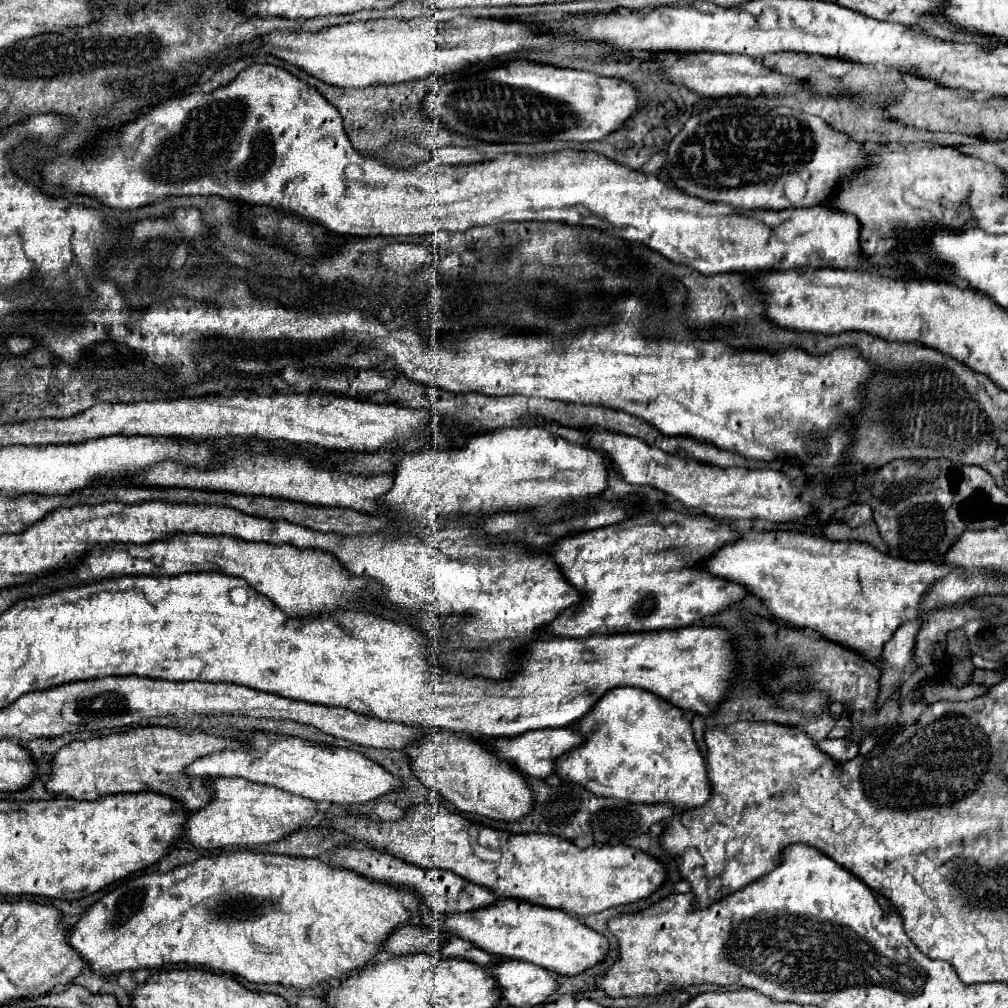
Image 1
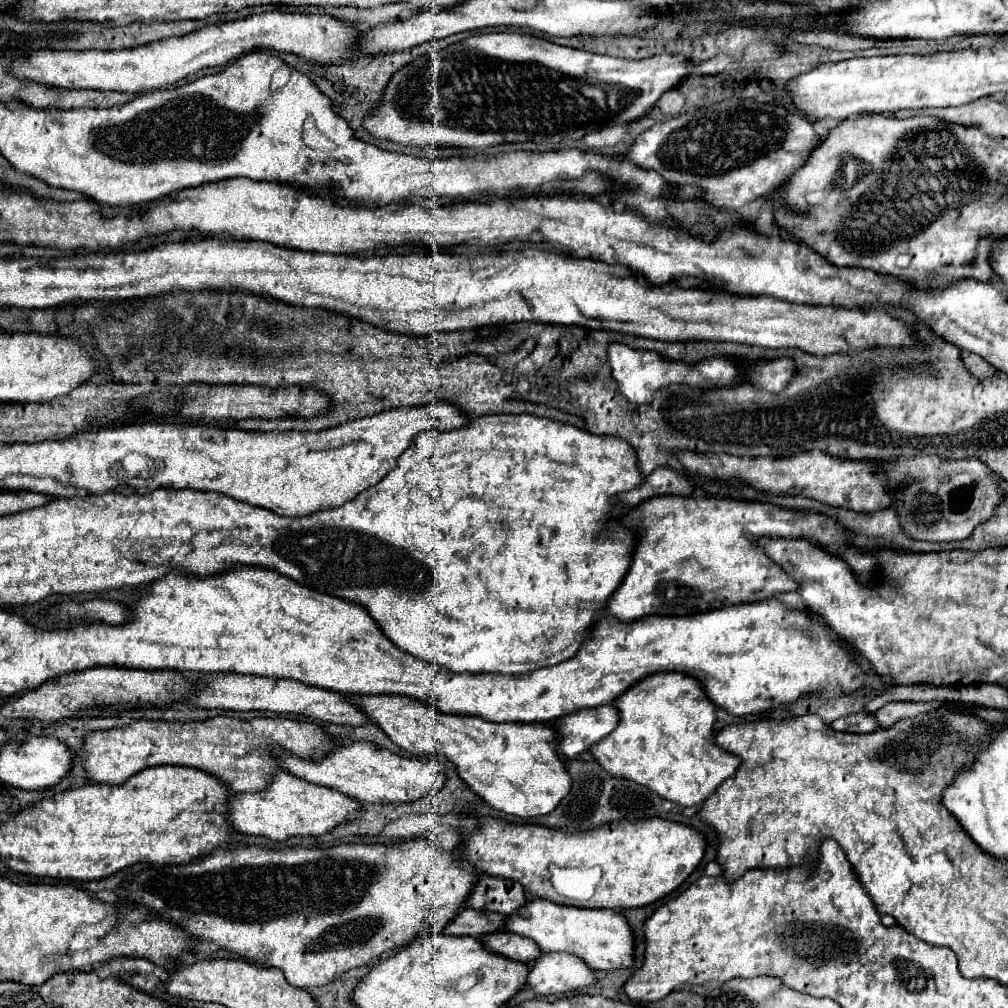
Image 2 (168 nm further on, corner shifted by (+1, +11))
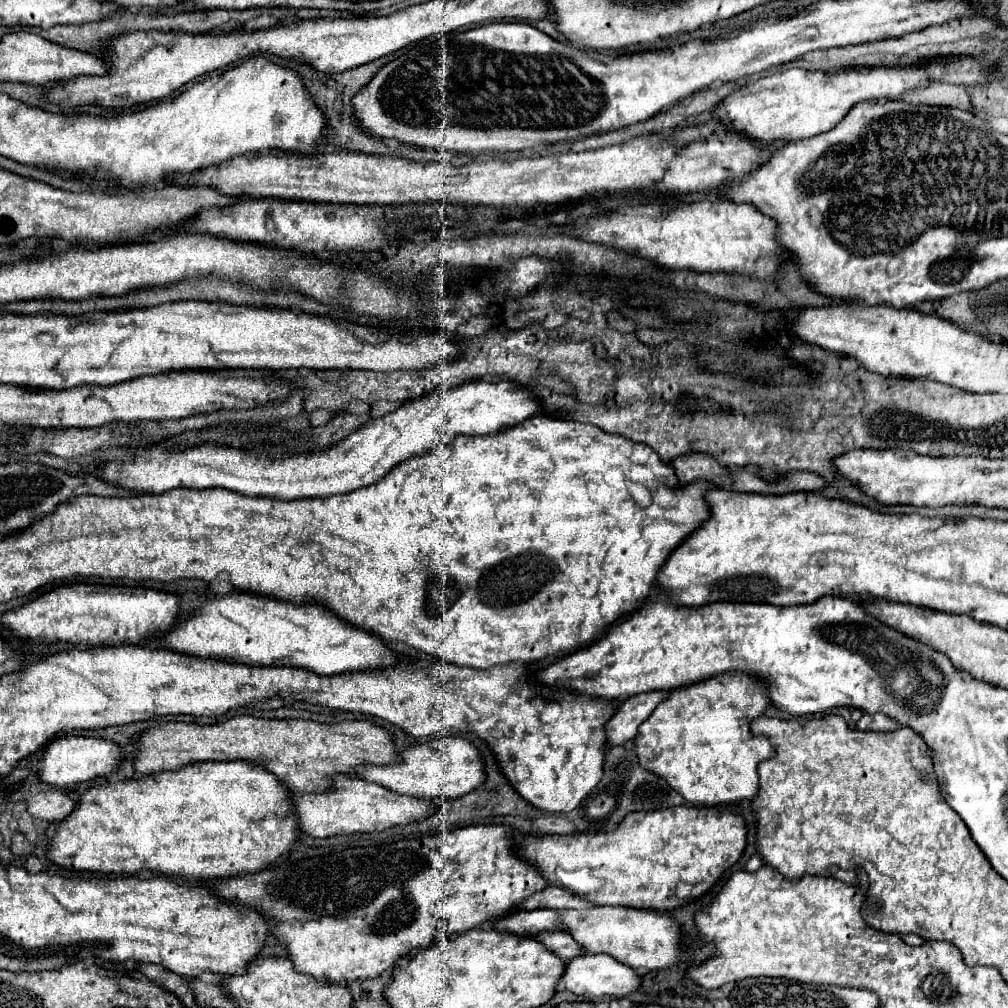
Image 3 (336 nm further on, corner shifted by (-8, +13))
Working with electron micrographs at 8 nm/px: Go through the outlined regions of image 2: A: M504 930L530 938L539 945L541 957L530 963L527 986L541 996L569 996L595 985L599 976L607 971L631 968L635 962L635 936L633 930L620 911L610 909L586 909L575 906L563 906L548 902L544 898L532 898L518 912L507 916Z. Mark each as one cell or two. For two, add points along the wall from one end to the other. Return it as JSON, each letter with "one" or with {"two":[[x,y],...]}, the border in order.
{"A":{"two":[[541,953],[571,953],[580,957],[599,974]]}}

